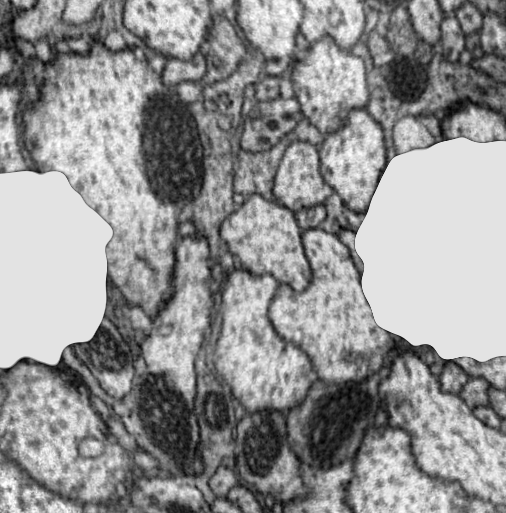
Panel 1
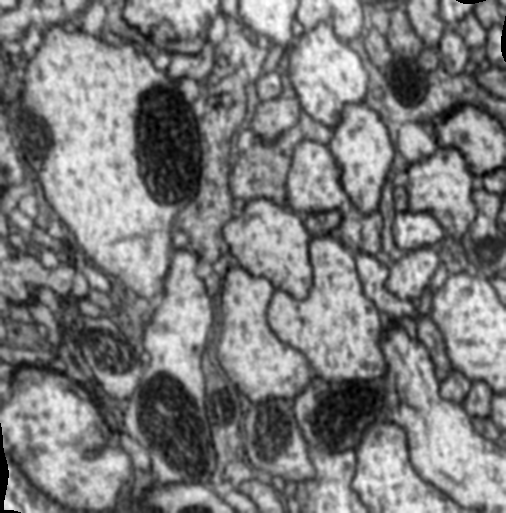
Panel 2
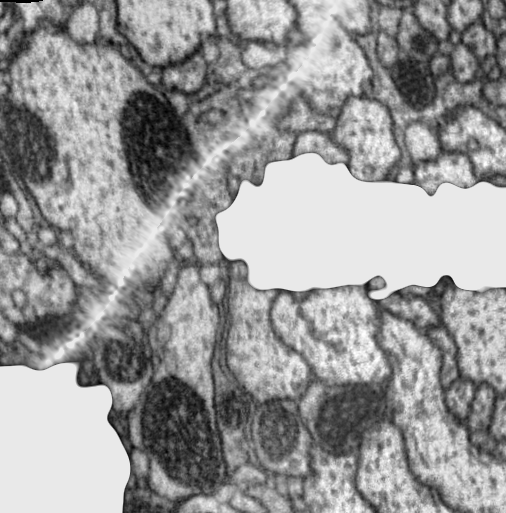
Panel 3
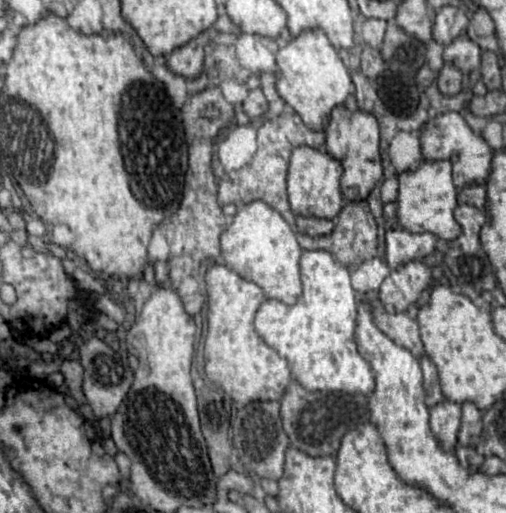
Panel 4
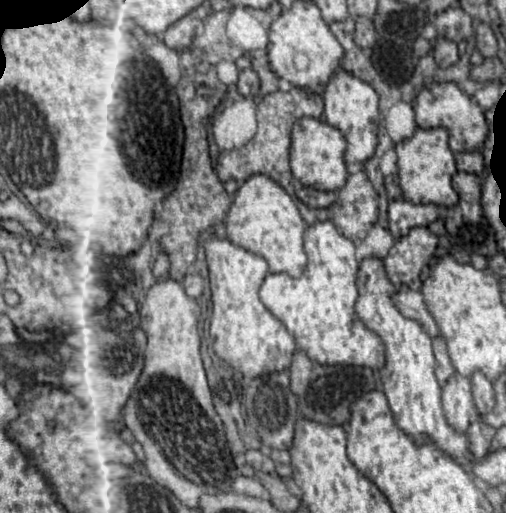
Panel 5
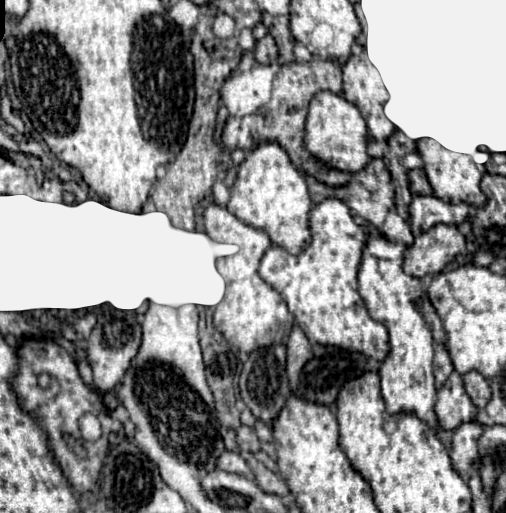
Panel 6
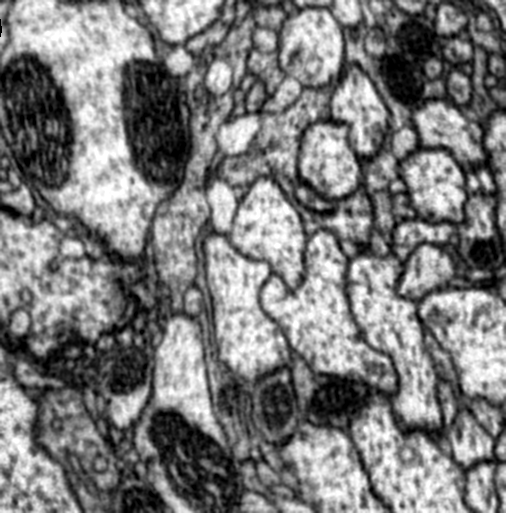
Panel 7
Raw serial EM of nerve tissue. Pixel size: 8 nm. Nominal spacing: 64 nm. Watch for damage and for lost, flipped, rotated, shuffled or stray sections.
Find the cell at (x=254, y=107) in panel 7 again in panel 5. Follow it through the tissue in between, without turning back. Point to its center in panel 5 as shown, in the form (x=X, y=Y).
(x=249, y=82)

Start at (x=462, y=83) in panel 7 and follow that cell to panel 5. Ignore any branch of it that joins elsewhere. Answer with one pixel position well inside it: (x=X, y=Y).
(x=446, y=54)

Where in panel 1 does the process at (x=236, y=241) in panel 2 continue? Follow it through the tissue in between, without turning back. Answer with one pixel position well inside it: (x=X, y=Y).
(x=266, y=236)

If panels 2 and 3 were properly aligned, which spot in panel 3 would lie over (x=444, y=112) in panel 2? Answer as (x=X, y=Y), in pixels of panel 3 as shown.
(x=452, y=118)

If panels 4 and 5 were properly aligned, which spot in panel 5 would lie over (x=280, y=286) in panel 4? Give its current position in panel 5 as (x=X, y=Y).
(x=285, y=262)

